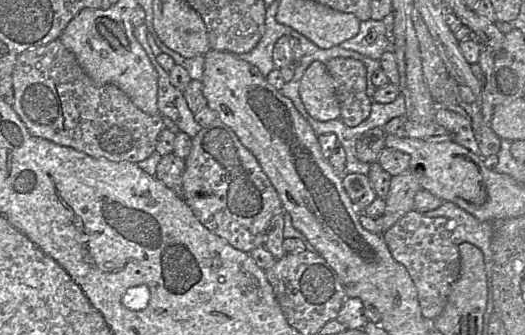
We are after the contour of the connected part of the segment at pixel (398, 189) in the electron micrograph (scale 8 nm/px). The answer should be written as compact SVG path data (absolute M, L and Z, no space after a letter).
M409 169L390 180L382 215L382 233L389 230L406 213L414 210L414 197L421 190L418 179Z

